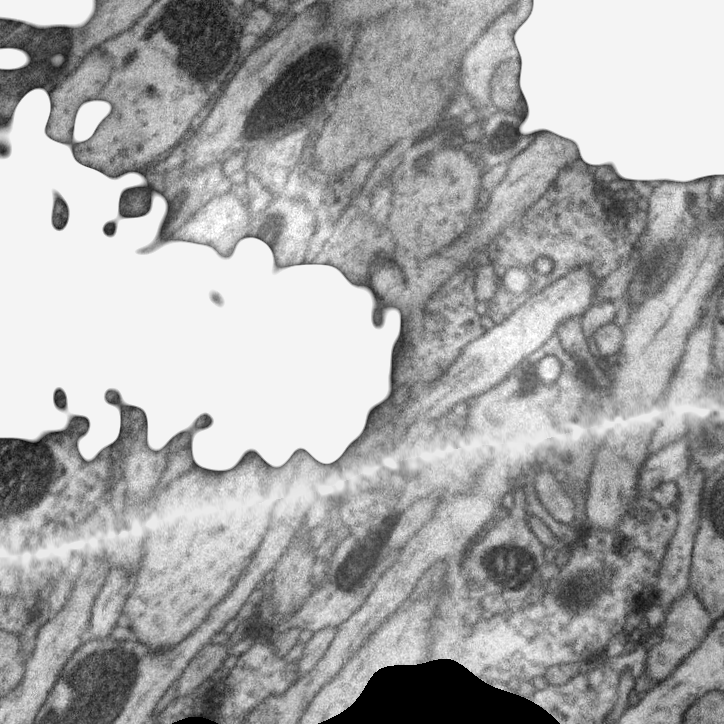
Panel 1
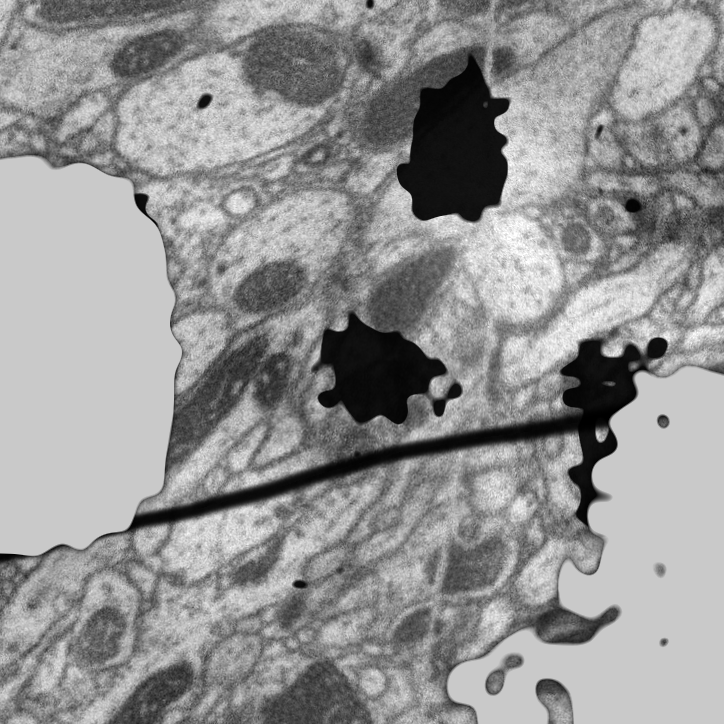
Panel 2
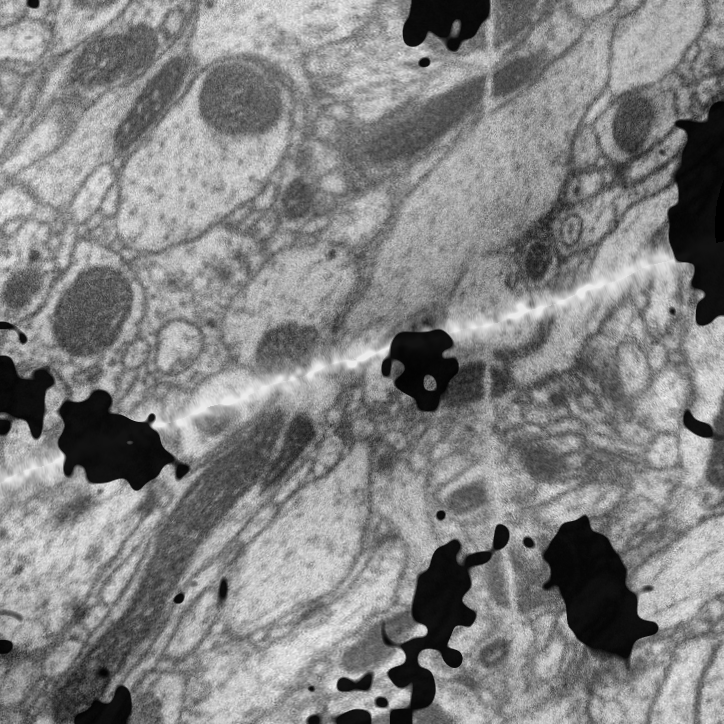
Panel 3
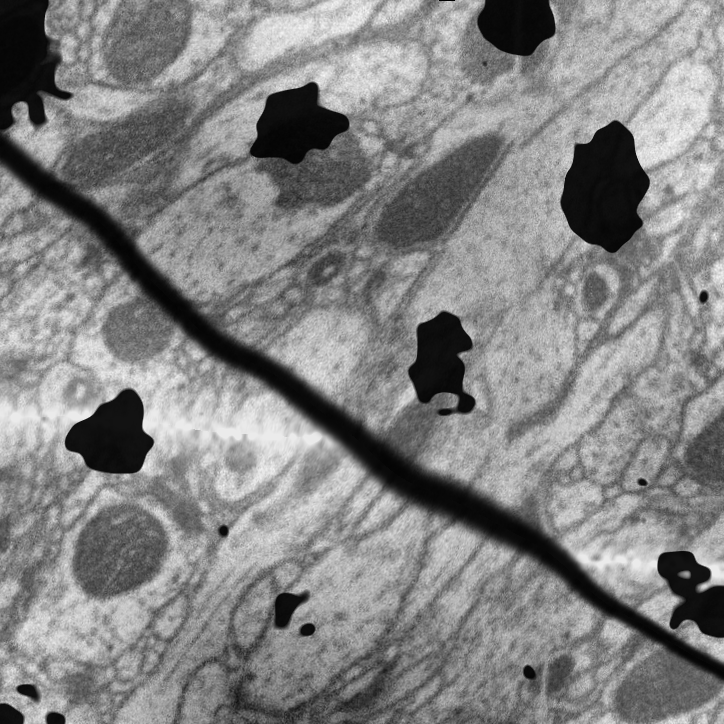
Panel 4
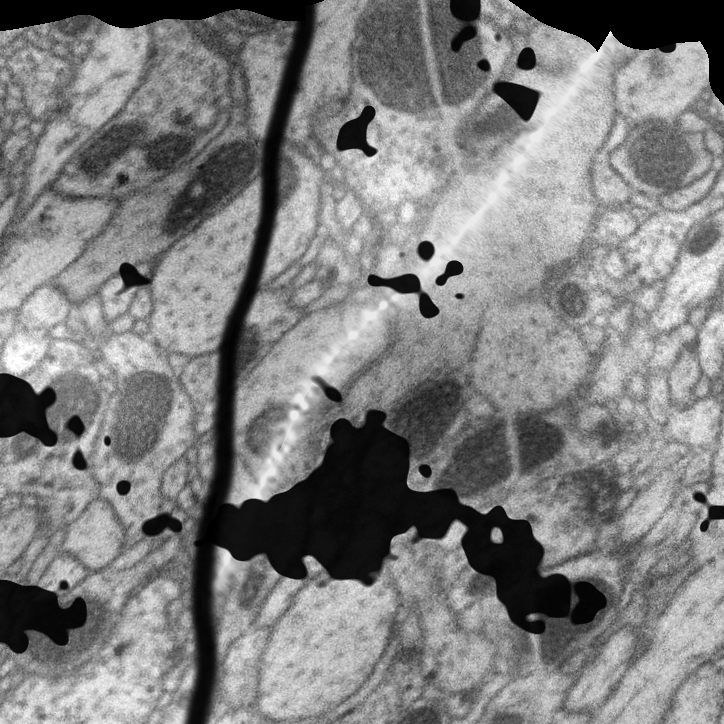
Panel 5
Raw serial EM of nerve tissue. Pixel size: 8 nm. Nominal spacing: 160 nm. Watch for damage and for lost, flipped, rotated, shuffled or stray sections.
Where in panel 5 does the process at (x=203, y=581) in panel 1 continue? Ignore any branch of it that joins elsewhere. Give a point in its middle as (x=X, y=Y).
(x=319, y=658)

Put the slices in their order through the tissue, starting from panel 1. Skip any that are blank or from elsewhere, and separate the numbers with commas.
1, 4, 2, 3, 5

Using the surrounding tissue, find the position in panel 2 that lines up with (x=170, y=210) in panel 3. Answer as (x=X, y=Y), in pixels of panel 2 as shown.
(x=185, y=144)

